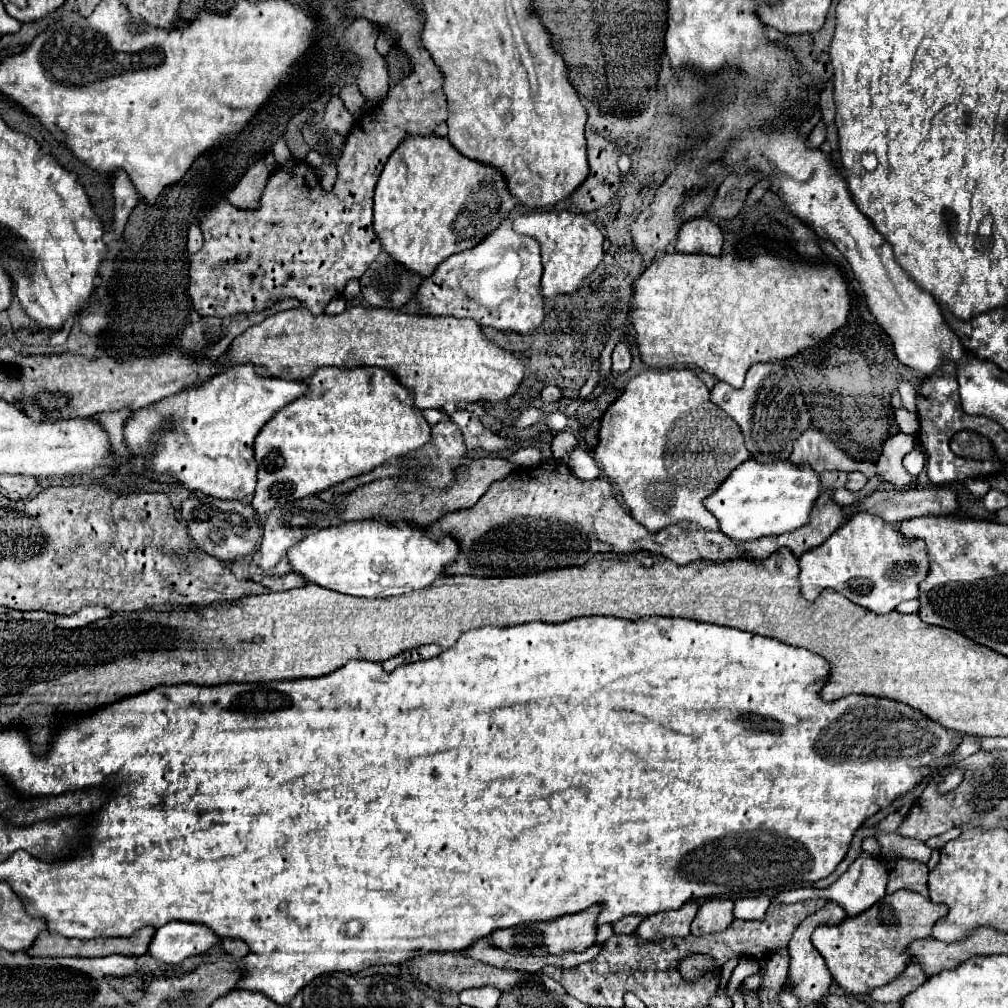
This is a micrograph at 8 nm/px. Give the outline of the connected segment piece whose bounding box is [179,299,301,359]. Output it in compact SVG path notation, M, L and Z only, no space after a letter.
M285 299L281 303L275 303L271 309L263 313L239 313L235 317L201 317L201 321L189 325L183 331L179 345L191 351L199 349L199 353L205 353L211 359L217 359L221 353L225 353L231 347L237 335L245 333L255 323L261 323L267 315L281 309L299 307L299 305L301 301L297 299Z

